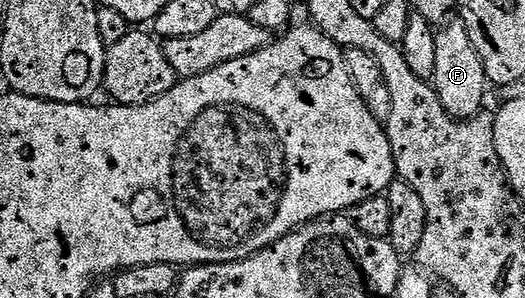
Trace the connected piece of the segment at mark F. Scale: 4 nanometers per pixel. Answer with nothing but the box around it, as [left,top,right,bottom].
[431,19,487,119]

